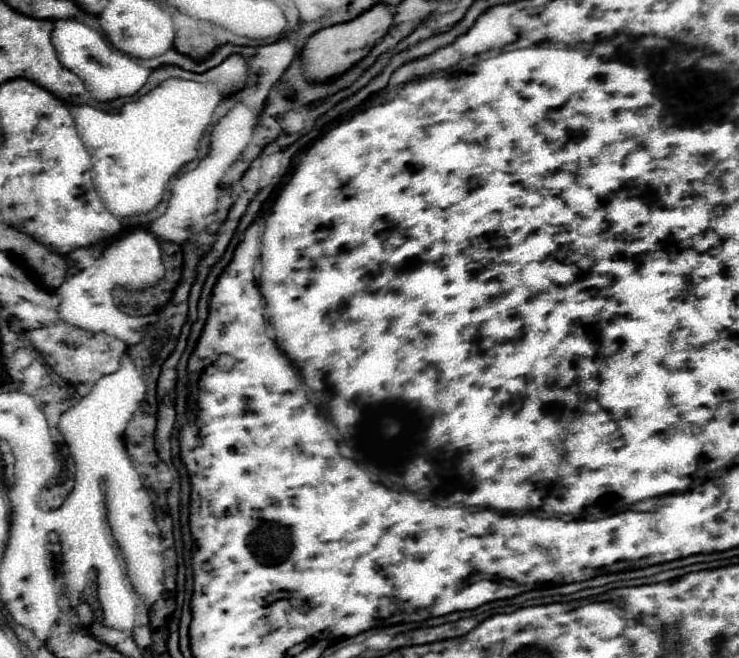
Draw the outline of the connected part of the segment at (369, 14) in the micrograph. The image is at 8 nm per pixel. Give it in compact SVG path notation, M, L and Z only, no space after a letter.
M376 3L370 9L366 9L364 13L360 13L358 17L354 17L352 21L338 23L338 25L316 31L306 41L302 55L300 55L302 65L304 65L302 67L304 77L308 81L328 81L330 77L336 77L336 75L344 73L346 69L350 69L372 49L372 45L376 45L376 41L380 41L380 37L384 37L384 33L388 31L388 25L392 25L392 13L394 13L392 5Z

